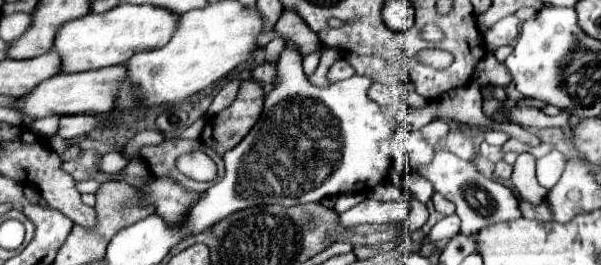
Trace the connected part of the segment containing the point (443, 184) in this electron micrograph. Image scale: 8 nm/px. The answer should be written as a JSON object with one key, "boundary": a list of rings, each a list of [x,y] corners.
{"boundary":[[[436,119],[436,121],[432,121],[432,123],[428,123],[426,127],[420,129],[422,137],[434,147],[436,155],[434,155],[432,163],[422,167],[418,173],[424,175],[440,195],[444,195],[448,201],[452,201],[458,207],[458,217],[462,221],[460,233],[462,235],[474,235],[474,233],[482,231],[484,227],[494,225],[498,221],[520,219],[522,211],[518,207],[518,201],[516,201],[516,197],[512,195],[512,191],[506,185],[484,177],[482,173],[478,173],[478,169],[472,163],[456,159],[456,155],[448,155],[448,151],[440,151],[438,141],[448,133],[448,129],[450,127],[448,127],[448,123],[444,119]]]}

